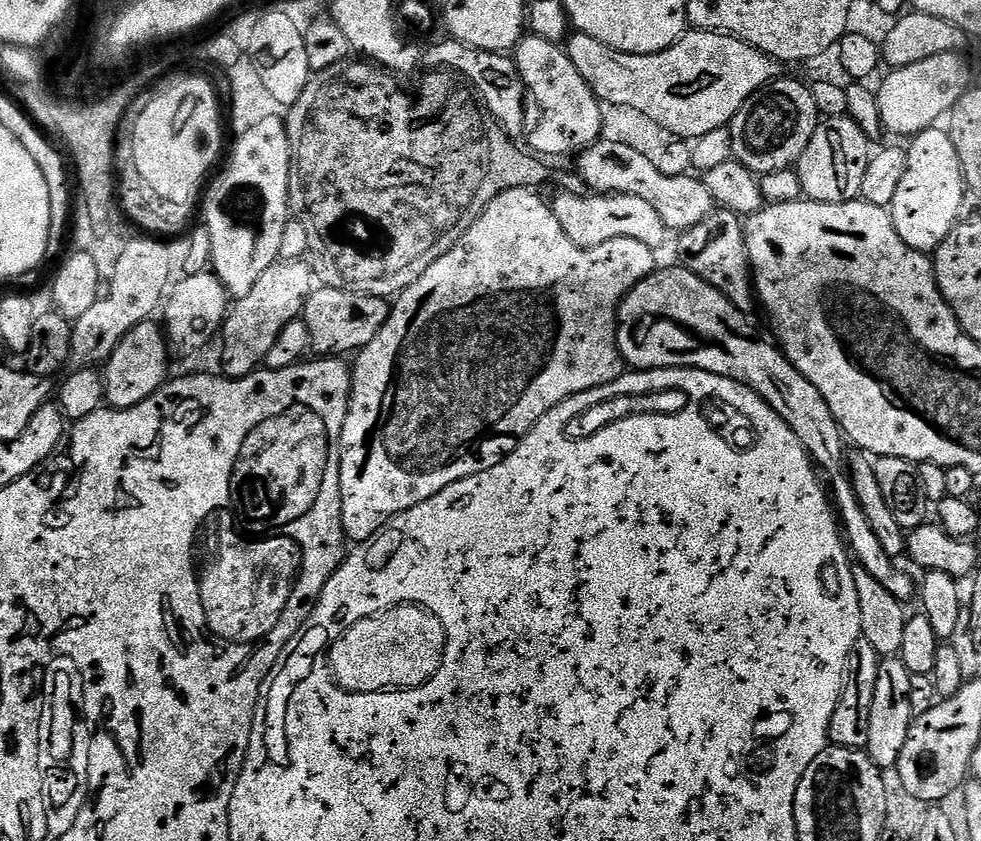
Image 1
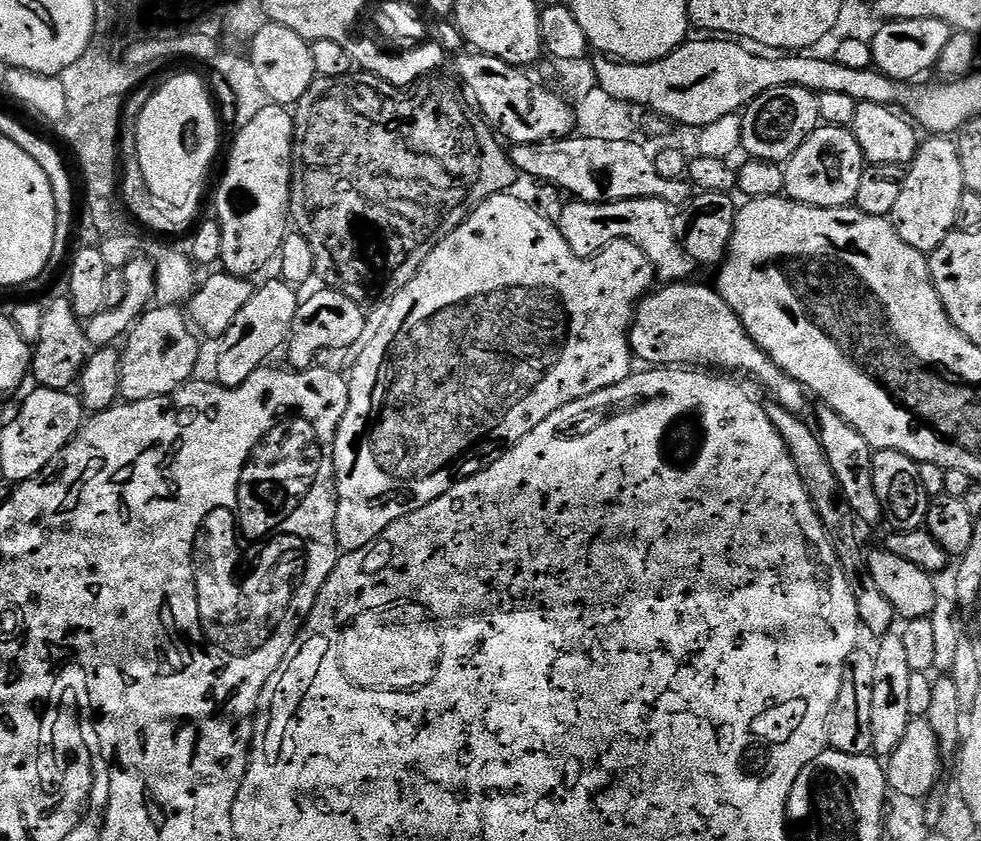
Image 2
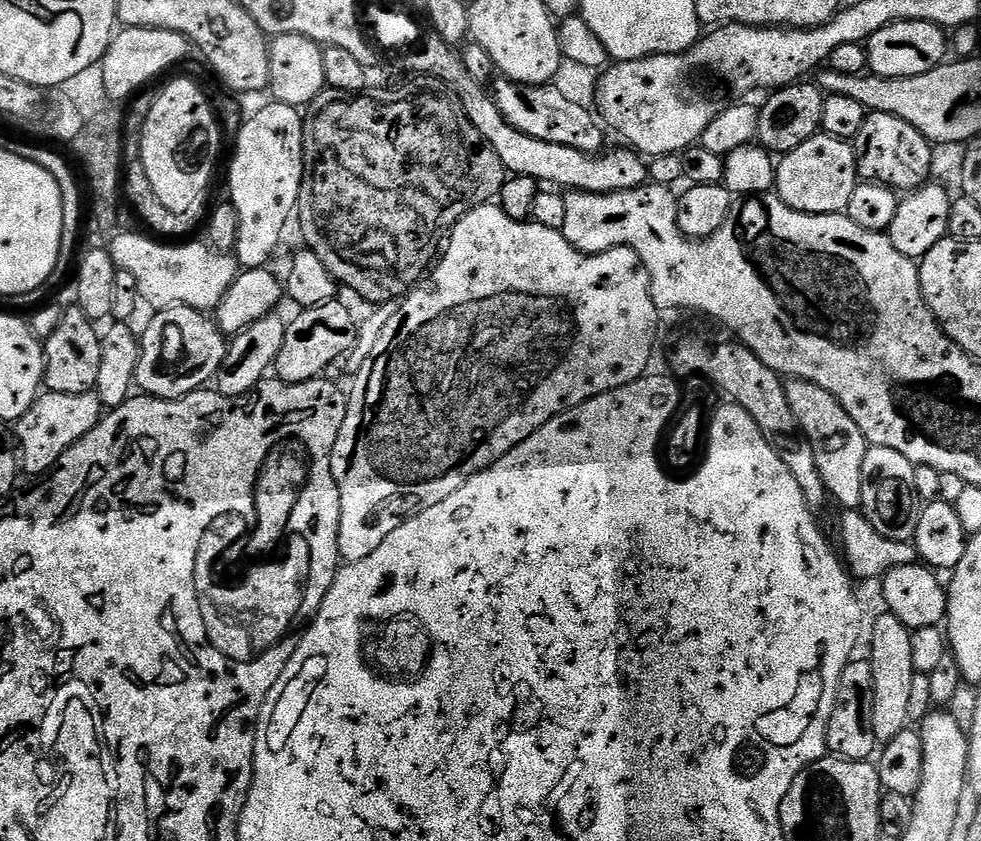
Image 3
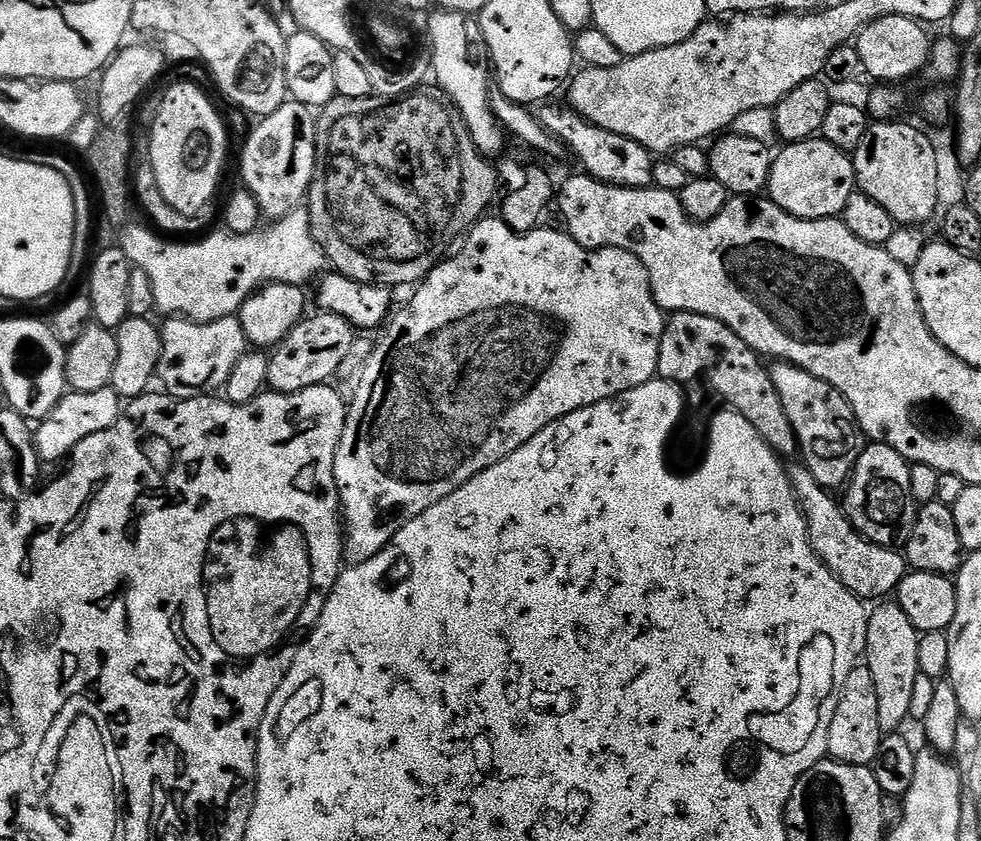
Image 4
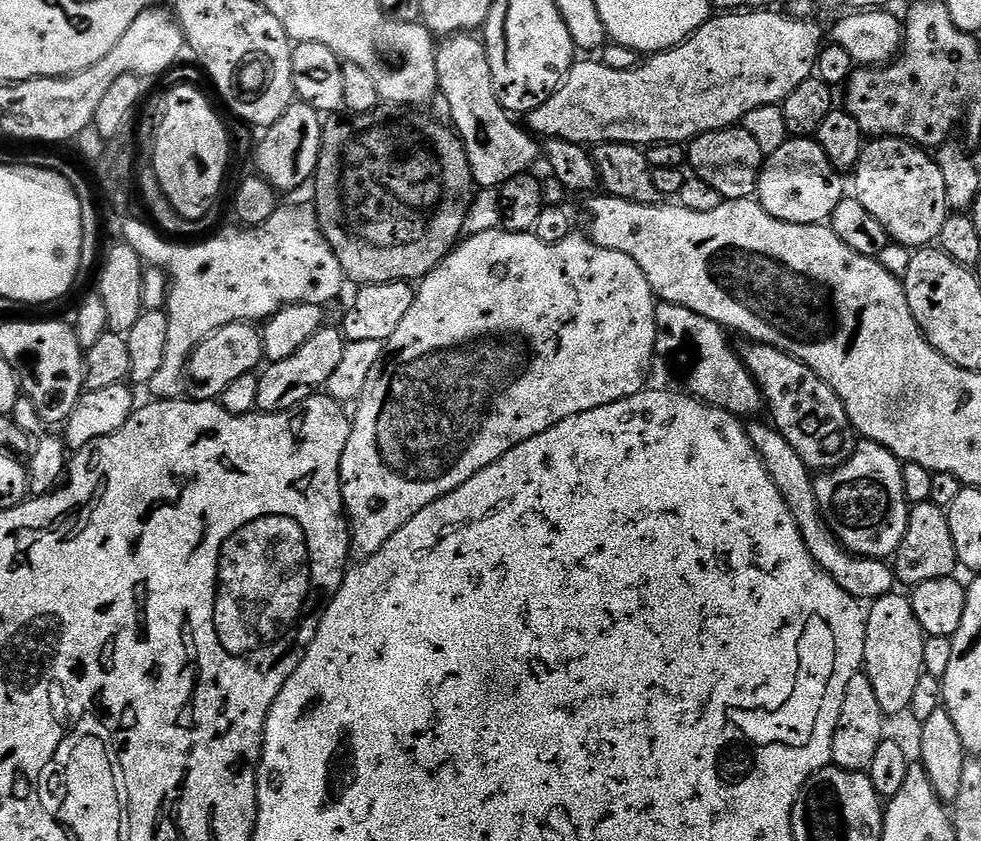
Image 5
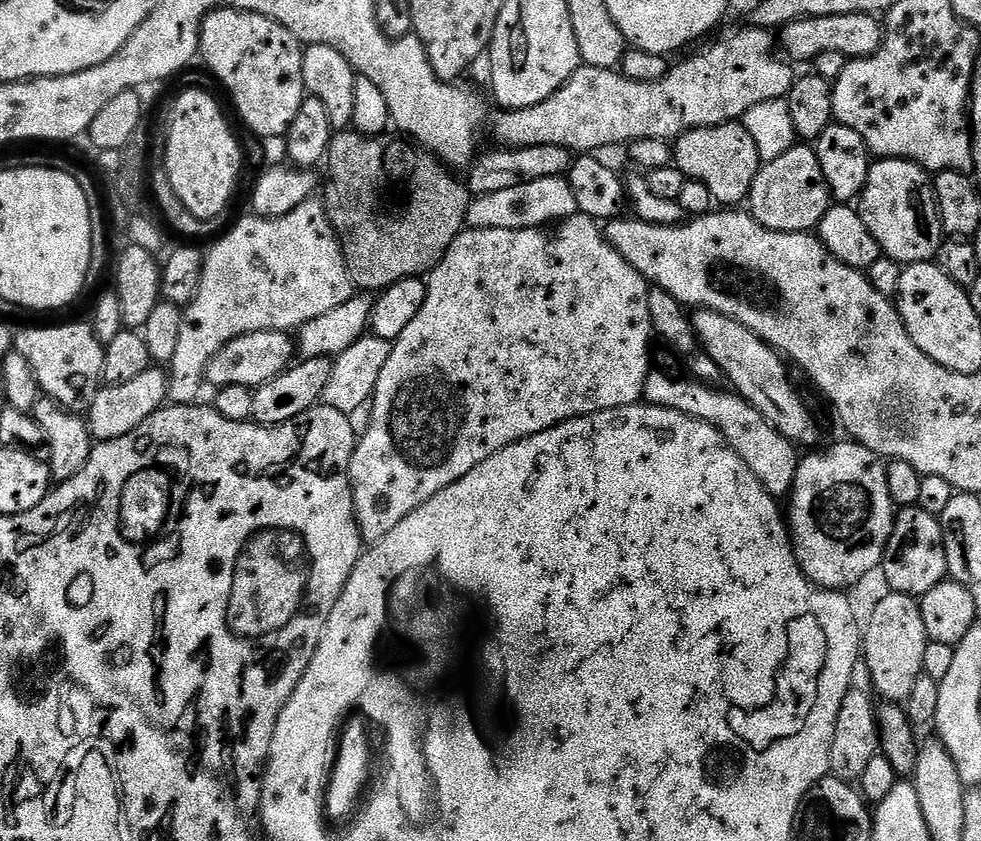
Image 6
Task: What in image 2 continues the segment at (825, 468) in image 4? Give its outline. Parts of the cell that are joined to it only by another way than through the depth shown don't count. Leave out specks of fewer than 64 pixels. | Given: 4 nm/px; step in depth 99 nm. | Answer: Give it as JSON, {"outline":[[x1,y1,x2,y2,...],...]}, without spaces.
{"outline":[[823,406,817,409,814,424,818,429,820,445,826,458,830,460,830,467,834,470,834,478,838,478,838,486,842,494,846,494,857,520,865,525,876,523,879,525,882,517,878,494,874,494,872,473,874,449,868,445,866,438,862,438,862,434,858,434,858,430,854,430,854,426,850,426,850,422,846,422,837,412]]}

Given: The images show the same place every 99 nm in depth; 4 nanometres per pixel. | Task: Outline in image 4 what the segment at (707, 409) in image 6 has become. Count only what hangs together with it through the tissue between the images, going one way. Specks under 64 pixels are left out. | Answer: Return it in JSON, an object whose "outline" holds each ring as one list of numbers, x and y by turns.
{"outline":[[803,463,791,465,788,477,804,515,810,546,818,554,820,561,836,575,838,582,842,582,846,590,865,602,880,602,891,597,902,578,910,571,903,551,896,549,895,552,895,547,870,542,861,532,854,530,850,520,846,518,841,501,837,497,835,500,832,497,835,495,824,488]]}

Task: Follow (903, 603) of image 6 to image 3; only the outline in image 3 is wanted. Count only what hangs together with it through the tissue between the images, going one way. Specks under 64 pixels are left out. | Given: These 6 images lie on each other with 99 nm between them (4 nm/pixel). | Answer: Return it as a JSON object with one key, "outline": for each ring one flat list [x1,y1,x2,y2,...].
{"outline":[[883,615,877,618,876,625,872,628,872,653,870,653,870,659,874,670,874,734,877,741,887,742,909,727,910,686,913,685,914,678,918,673,914,666,913,651,910,650,912,632,897,616]]}

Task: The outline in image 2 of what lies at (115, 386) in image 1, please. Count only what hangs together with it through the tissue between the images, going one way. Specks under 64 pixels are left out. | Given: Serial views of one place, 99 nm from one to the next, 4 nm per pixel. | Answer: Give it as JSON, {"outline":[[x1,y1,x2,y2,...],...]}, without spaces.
{"outline":[[152,306,132,325,120,357,120,396,125,401,165,396,197,375,201,337,180,311,176,306]]}

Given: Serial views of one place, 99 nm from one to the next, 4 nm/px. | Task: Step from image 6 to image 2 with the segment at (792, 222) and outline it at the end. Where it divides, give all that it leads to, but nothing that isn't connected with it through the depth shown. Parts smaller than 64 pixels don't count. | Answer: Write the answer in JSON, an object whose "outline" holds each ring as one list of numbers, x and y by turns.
{"outline":[[815,128,783,165,787,199,815,208,847,208,858,194,858,182,866,171,866,161,854,135,848,128]]}

